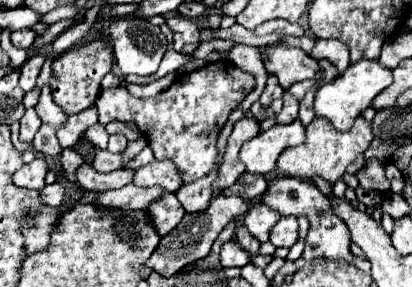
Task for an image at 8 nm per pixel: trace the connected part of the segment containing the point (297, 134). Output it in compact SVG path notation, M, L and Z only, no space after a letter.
M299 120L285 126L275 124L267 132L245 142L239 152L239 160L245 164L247 172L263 176L275 170L277 156L283 150L299 146L303 142L305 142L305 128Z

